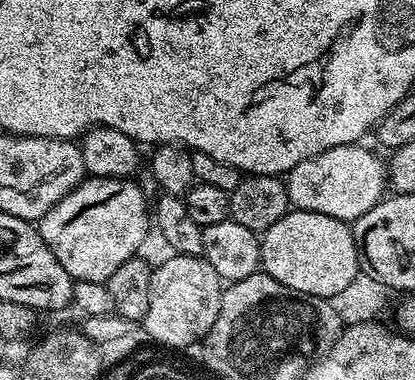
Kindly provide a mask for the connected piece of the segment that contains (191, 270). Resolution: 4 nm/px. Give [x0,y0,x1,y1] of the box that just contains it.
[141,254,223,348]

